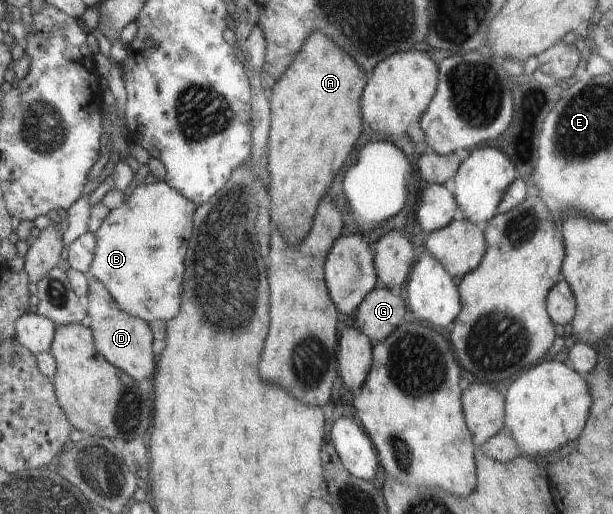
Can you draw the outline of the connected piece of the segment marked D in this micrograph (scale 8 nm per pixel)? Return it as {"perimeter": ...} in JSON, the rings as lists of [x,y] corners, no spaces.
{"perimeter":[[[90,279],[90,290],[88,293],[85,308],[90,317],[90,328],[94,332],[95,347],[100,355],[110,364],[120,368],[120,371],[127,372],[132,379],[146,379],[157,369],[157,360],[152,349],[153,333],[151,325],[147,320],[128,315],[119,307],[119,304],[112,299],[111,292],[104,287],[104,283]]]}

